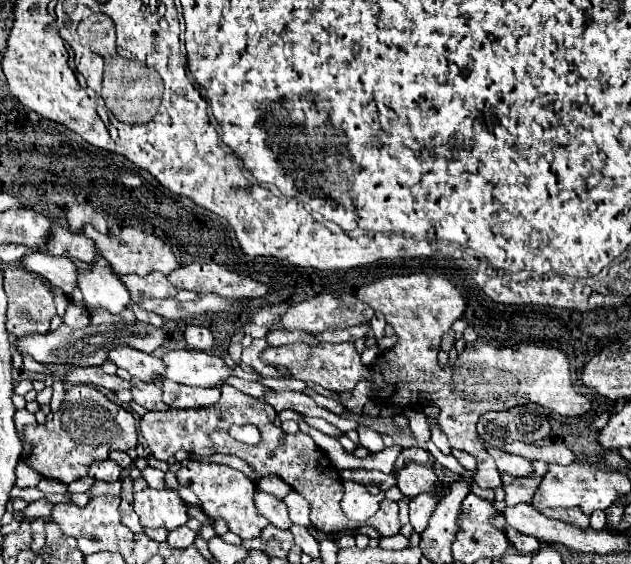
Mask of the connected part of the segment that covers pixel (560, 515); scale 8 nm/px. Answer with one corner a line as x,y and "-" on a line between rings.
545,509
543,515
551,517
551,519
559,519
569,525
577,525
583,531
589,527
589,517
583,517
583,513
579,513
579,509

